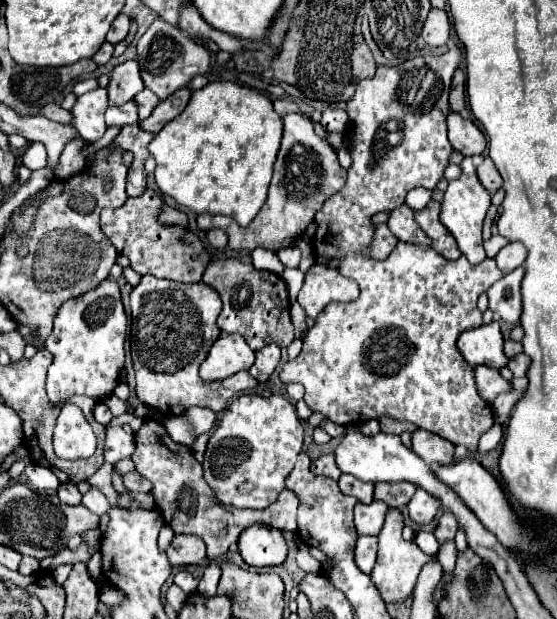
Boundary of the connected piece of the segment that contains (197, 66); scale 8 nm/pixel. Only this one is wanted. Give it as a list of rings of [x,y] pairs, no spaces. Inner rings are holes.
[[[157,19],[137,43],[137,63],[141,67],[141,79],[159,99],[167,99],[173,91],[185,87],[189,79],[203,75],[209,70],[209,51],[197,45],[191,37],[185,37],[181,29]],[[191,69],[191,71],[189,71]]]

